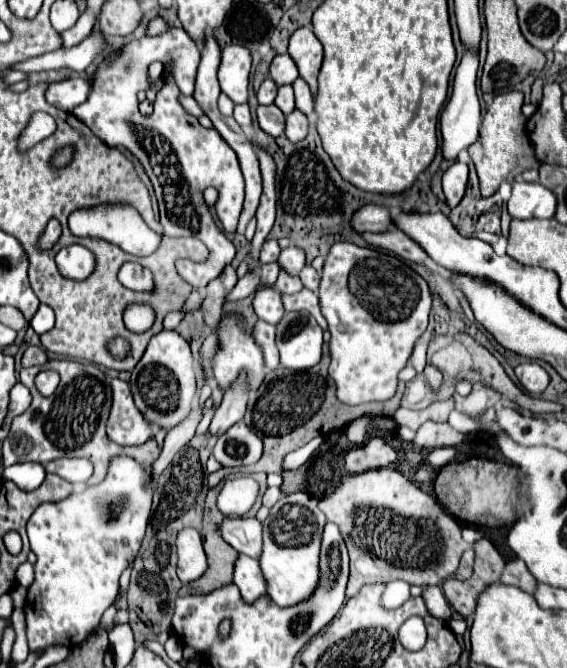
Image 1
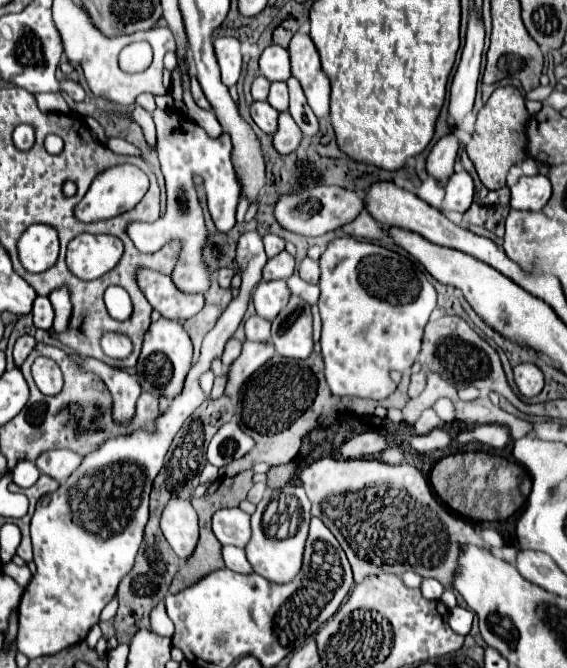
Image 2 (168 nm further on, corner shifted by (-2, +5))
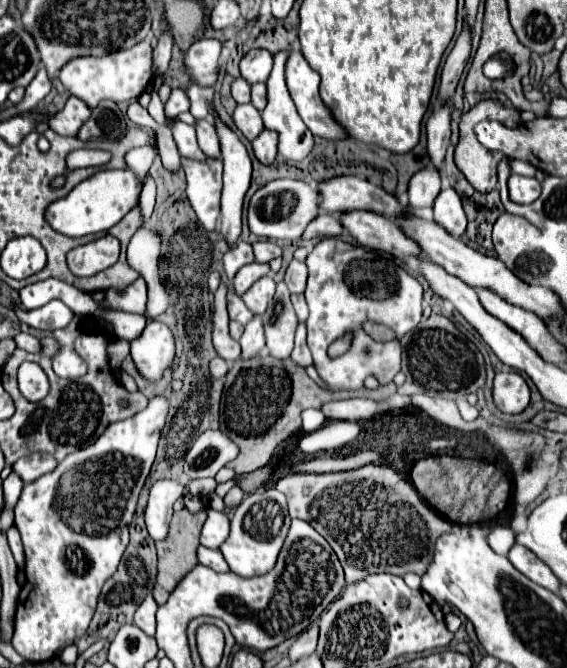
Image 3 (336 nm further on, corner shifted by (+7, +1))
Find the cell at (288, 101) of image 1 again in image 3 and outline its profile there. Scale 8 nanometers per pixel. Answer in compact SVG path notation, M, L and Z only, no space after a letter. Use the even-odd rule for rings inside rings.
M254 84L252 86L252 104L258 110L266 108L266 86L264 84Z

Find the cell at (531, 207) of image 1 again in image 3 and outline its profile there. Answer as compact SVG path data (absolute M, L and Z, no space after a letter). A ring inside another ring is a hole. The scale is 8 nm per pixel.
M534 172L534 176L518 176L518 174L510 176L508 190L510 190L510 200L512 202L516 202L516 204L530 204L530 202L534 202L538 198L538 194L540 194L540 182L536 180L535 174L536 172Z

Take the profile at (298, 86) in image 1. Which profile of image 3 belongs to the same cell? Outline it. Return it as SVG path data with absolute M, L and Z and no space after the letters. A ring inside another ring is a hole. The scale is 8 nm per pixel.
M282 52L274 54L274 68L272 68L270 78L266 82L266 86L268 86L268 106L262 110L262 120L264 120L266 128L276 130L280 134L278 152L282 156L286 156L288 160L304 160L314 146L314 138L312 138L312 132L302 122L302 118L296 114L296 106L294 106L294 102L290 98L290 92L286 88L286 82L284 82L284 64L286 64L286 56Z

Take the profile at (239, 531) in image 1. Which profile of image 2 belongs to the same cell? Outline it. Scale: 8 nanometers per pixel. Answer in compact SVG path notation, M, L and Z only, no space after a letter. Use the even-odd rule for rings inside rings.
M225 508L215 512L213 516L213 534L217 536L217 540L225 546L225 544L233 544L233 546L247 546L249 538L251 538L251 526L249 526L249 514L245 514L239 508Z

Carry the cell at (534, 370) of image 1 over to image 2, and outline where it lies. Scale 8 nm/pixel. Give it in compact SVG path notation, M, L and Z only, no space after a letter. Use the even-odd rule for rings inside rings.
M519 364L513 368L513 374L515 374L515 384L517 384L517 390L531 398L531 396L537 396L543 388L543 374L541 370L535 366L535 364Z

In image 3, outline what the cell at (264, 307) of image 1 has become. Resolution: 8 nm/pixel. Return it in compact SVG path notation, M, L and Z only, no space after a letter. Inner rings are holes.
M264 276L246 294L242 294L242 300L252 310L252 314L264 314L270 300L274 298L274 292L276 292L274 280L270 276Z

